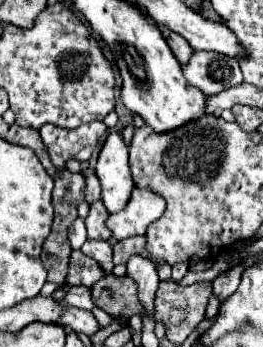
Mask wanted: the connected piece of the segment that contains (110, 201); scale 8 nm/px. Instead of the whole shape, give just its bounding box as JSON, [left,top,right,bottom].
[97,131,133,213]

